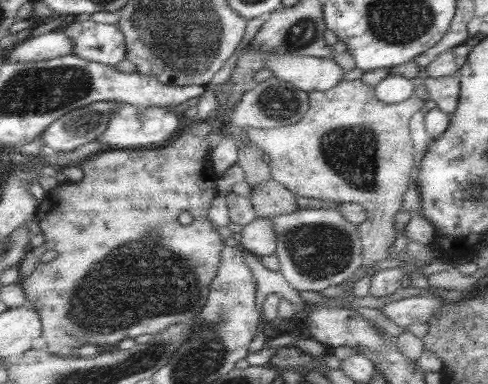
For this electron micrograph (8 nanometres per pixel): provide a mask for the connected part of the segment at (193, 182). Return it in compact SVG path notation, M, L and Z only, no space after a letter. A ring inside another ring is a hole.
M208 117L201 120L201 122L194 126L194 128L182 132L180 136L175 136L172 142L162 148L154 149L131 149L128 150L102 150L94 156L90 156L77 165L83 170L84 180L78 182L66 182L48 192L43 199L39 201L35 212L35 219L37 220L40 230L43 232L44 243L39 247L34 247L31 252L36 256L50 250L58 252L58 256L51 262L36 264L35 270L30 277L20 279L20 286L24 290L28 300L35 302L36 308L40 315L40 323L42 333L41 336L46 342L48 354L54 356L66 356L74 354L76 350L83 345L92 344L98 348L104 348L118 344L122 340L128 338L135 339L141 334L156 335L162 330L180 324L185 320L197 316L201 310L206 306L207 296L209 295L209 286L216 276L218 265L220 264L219 258L221 253L221 246L224 240L220 237L216 230L216 225L213 224L207 217L210 203L217 196L216 194L216 181L219 175L213 171L210 150L207 149L208 136L218 132L224 128L223 122L219 119L209 120ZM182 212L190 212L194 220L188 225L182 225L178 221L178 215ZM86 226L92 228L92 238L88 238Z

